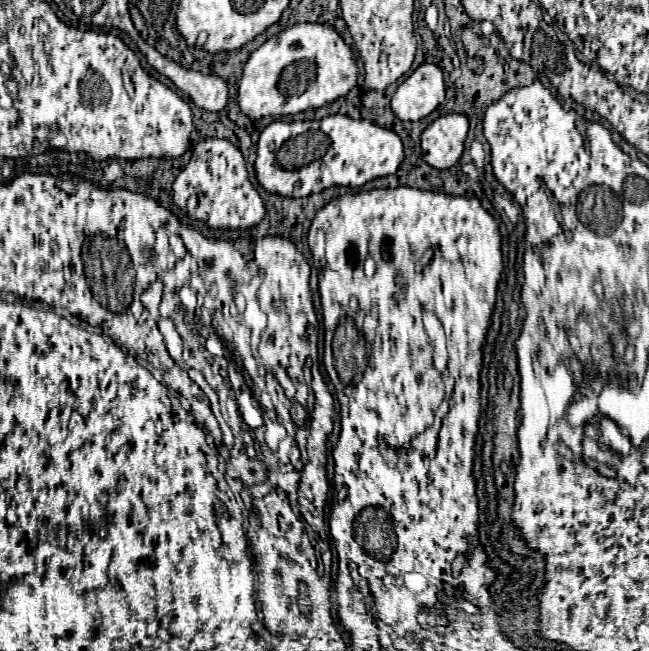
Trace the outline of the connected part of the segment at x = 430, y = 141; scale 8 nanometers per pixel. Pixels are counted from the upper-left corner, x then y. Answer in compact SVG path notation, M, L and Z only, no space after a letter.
M461 113L437 117L421 135L423 159L435 169L453 167L463 155L463 143L469 131L469 119Z

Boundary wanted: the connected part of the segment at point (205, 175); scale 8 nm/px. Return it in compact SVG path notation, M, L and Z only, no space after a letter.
M205 139L195 145L189 163L173 183L173 201L179 209L187 211L189 197L193 195L197 195L197 207L191 217L213 229L251 229L263 219L265 201L249 181L239 147L227 139Z

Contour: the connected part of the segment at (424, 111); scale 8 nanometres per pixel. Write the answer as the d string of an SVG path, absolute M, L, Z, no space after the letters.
M419 65L395 91L391 109L401 121L419 121L445 101L443 71L439 65Z

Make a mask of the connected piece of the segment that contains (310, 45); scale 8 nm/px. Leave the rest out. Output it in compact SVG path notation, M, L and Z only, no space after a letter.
M297 23L251 53L243 69L237 101L241 111L253 121L265 115L295 115L345 97L357 85L357 75L359 67L353 51L333 25Z

